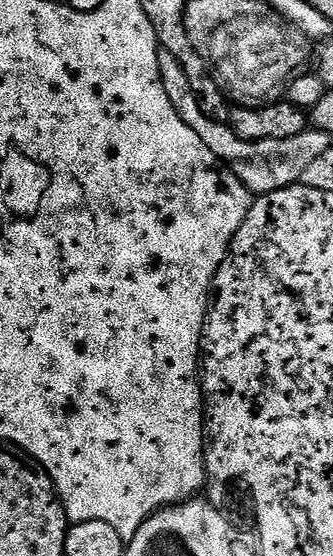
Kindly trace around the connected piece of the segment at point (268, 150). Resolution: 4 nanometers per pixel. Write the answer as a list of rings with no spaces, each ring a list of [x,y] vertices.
[[[165,51],[160,52],[159,66],[161,67],[161,79],[165,83],[165,91],[173,103],[177,115],[181,115],[181,119],[185,119],[185,123],[189,123],[189,127],[193,127],[193,131],[197,131],[197,135],[201,135],[201,143],[205,143],[205,147],[209,147],[209,151],[213,151],[213,155],[217,155],[220,162],[237,175],[239,182],[252,195],[271,193],[277,186],[283,187],[288,184],[286,167],[279,165],[275,169],[276,142],[246,141],[232,131],[230,124],[209,119],[209,115],[205,115],[205,111],[201,111],[193,87],[189,87],[189,75],[185,75],[181,63],[177,63],[174,55],[169,55]]]

